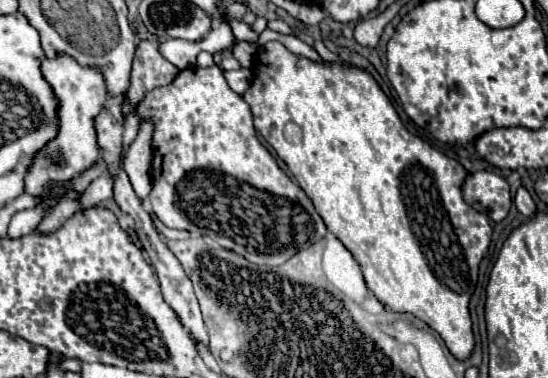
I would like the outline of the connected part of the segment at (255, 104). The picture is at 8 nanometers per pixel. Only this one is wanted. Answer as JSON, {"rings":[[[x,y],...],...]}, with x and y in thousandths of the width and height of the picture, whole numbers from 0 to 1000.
{"rings":[[[493,108],[482,119],[482,135],[471,135],[467,172],[478,177],[464,177],[460,225],[445,246],[467,347],[526,437],[599,611],[650,680],[686,791],[715,823],[755,828],[803,881],[832,950],[850,950],[865,923],[854,802],[869,759],[872,701],[891,669],[898,632],[891,574],[865,558],[843,526],[839,489],[854,452],[766,362],[748,357],[712,262],[668,183],[602,161],[577,167],[529,140],[507,108]]]}

